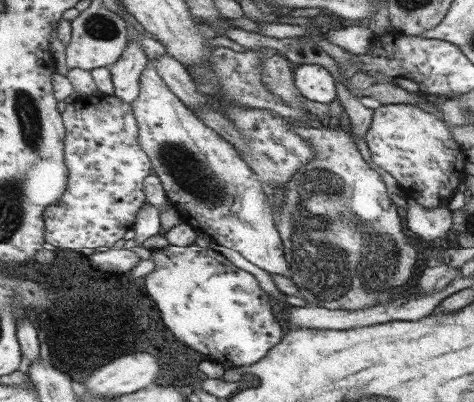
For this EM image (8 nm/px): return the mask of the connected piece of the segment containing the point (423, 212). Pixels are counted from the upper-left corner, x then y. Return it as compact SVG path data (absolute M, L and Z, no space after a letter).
M411 202L405 212L408 220L408 229L415 232L424 240L436 240L436 238L447 238L453 222L452 214L446 205L428 210L420 204Z

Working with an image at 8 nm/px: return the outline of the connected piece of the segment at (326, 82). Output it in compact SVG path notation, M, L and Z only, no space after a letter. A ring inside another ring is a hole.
M319 64L299 65L294 80L300 92L308 100L329 105L336 100L336 84L332 73Z

